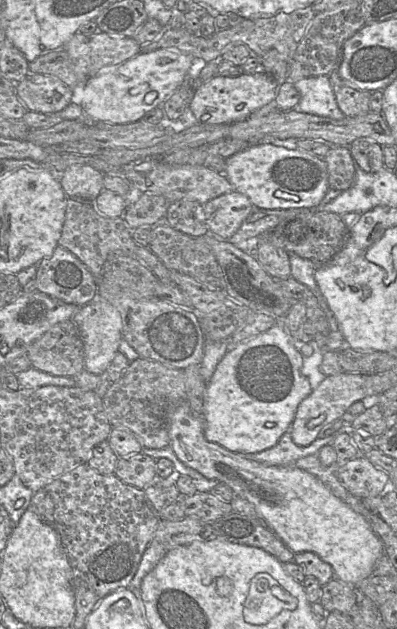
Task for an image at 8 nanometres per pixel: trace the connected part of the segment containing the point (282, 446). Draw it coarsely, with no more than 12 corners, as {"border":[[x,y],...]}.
{"border":[[290,431],[275,446],[243,455],[268,466],[293,465],[331,444],[334,436],[302,447]]}

